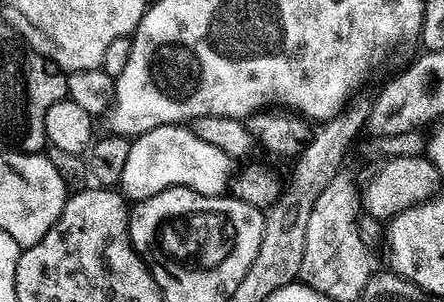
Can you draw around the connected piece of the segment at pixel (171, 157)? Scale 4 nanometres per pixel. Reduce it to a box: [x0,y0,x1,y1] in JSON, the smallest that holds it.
[120,123,232,201]

